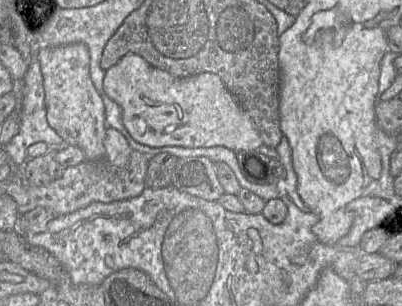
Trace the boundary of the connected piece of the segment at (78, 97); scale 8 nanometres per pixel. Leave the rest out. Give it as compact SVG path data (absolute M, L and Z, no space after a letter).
M83 43L57 47L41 46L38 58L43 77L48 124L66 145L80 148L85 160L104 160L104 138L107 128L105 108L90 77L90 56L87 46Z

